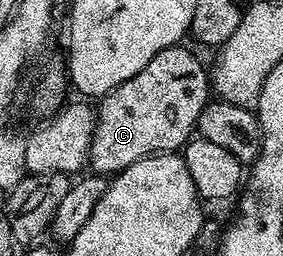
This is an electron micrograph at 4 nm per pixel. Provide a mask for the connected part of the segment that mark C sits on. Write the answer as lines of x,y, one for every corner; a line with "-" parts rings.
179,44
158,51
158,55
154,55
154,59
150,59
150,63
142,67
138,75
134,75
134,79
126,79
126,83
99,98
92,146
88,152
88,165
93,174
115,175
130,167
130,163
138,163
138,159
152,153
170,153
188,144
204,105
210,101
210,73
206,65
204,69
203,63
184,48
183,44

